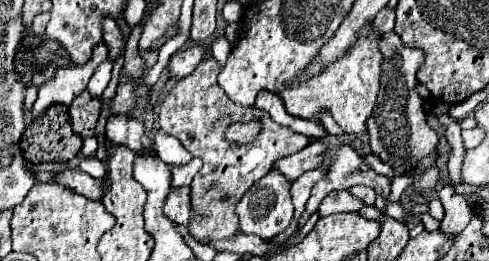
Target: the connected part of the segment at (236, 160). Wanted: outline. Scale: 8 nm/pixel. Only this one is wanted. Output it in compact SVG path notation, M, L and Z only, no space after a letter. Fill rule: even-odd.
M207 56L191 76L177 82L169 94L161 102L159 110L159 126L165 134L175 136L181 140L181 144L197 158L203 160L203 168L193 178L191 192L193 192L193 208L195 208L195 220L191 220L189 234L195 240L223 240L233 234L237 234L239 222L235 214L235 204L241 200L243 192L251 188L259 178L263 178L273 164L283 158L291 156L299 150L303 150L311 136L297 134L291 128L279 126L273 122L273 118L255 106L239 106L227 98L227 94L219 88L217 77L221 72L221 66L213 56ZM235 122L261 122L259 136L243 146L237 146L225 138L225 130L229 124Z

